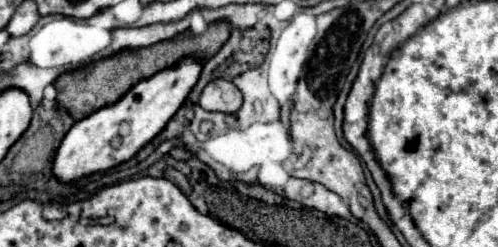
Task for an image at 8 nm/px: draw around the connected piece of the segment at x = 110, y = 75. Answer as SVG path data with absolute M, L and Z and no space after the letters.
M217 21L217 23L211 23L209 29L201 35L183 33L183 35L179 35L171 41L161 41L161 43L155 43L151 47L137 49L137 51L121 51L113 57L101 59L101 61L95 63L93 71L65 73L55 83L55 87L57 87L57 105L59 105L59 109L65 109L75 121L81 121L83 117L91 115L93 111L117 103L133 85L137 85L143 79L149 79L151 75L155 75L161 69L175 67L175 63L183 61L187 57L193 57L199 63L207 61L229 39L229 33L231 33L231 25L227 21Z

